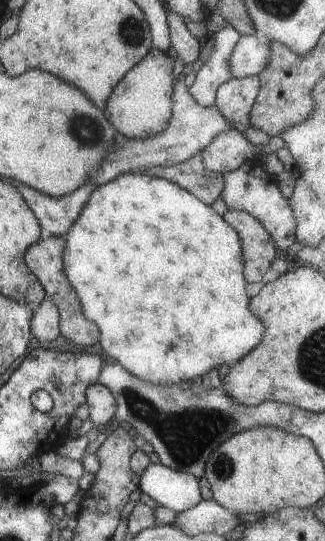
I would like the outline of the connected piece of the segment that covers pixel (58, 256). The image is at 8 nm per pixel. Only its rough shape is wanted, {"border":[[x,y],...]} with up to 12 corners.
{"border":[[62,237],[26,250],[26,268],[58,311],[58,332],[77,346],[101,332],[82,314],[62,270]]}

